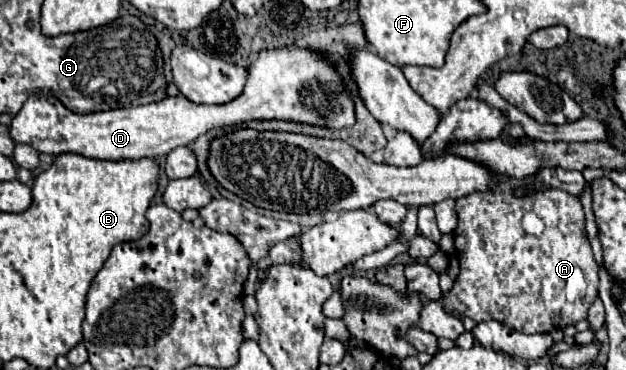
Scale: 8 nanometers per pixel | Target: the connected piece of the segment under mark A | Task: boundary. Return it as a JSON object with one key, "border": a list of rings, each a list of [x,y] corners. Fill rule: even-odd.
{"border":[[[497,177],[497,185],[491,191],[471,193],[457,199],[459,225],[453,231],[453,237],[461,271],[453,289],[445,295],[445,311],[455,317],[467,315],[475,323],[495,319],[521,333],[551,333],[553,329],[563,329],[587,319],[587,309],[597,299],[599,267],[585,235],[585,217],[579,199],[561,189],[541,189],[541,193],[523,199],[513,197],[513,189],[525,183],[525,179],[517,181],[509,177]],[[525,211],[535,211],[543,219],[547,229],[541,237],[525,235],[521,229],[521,217]]]}

